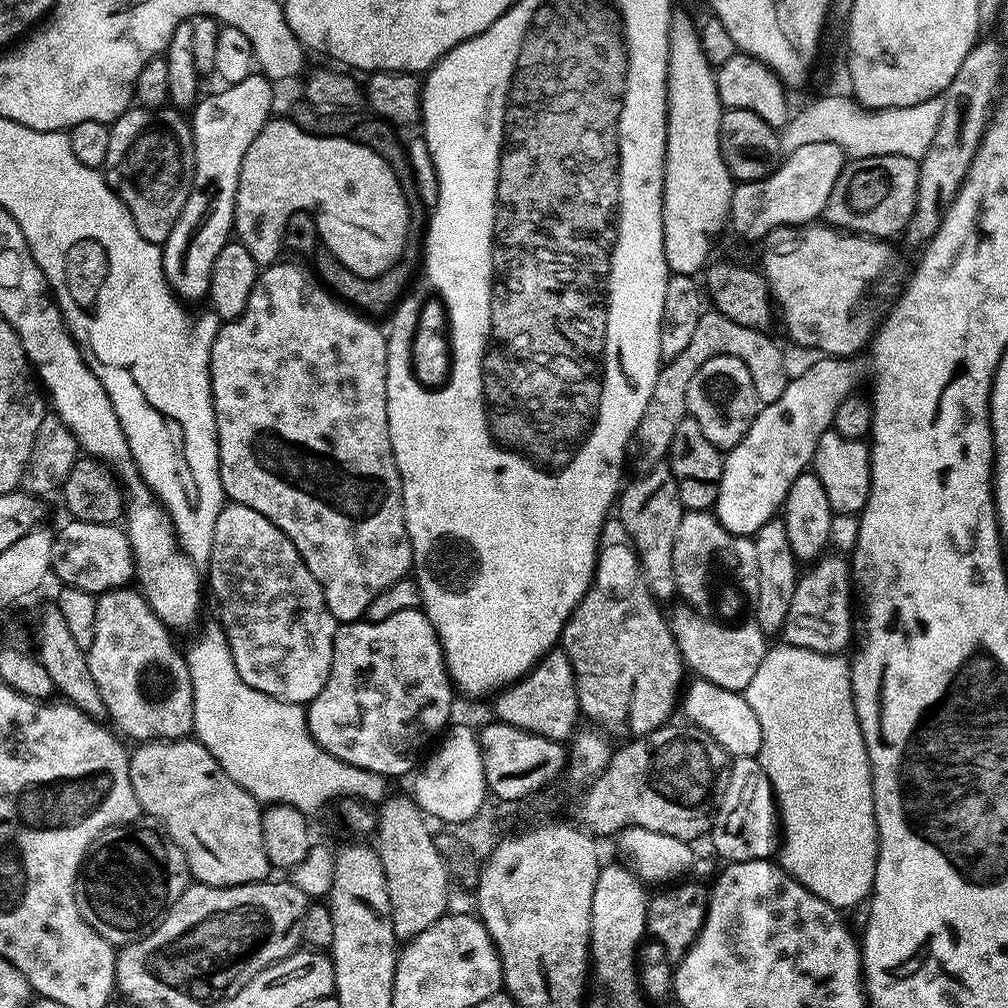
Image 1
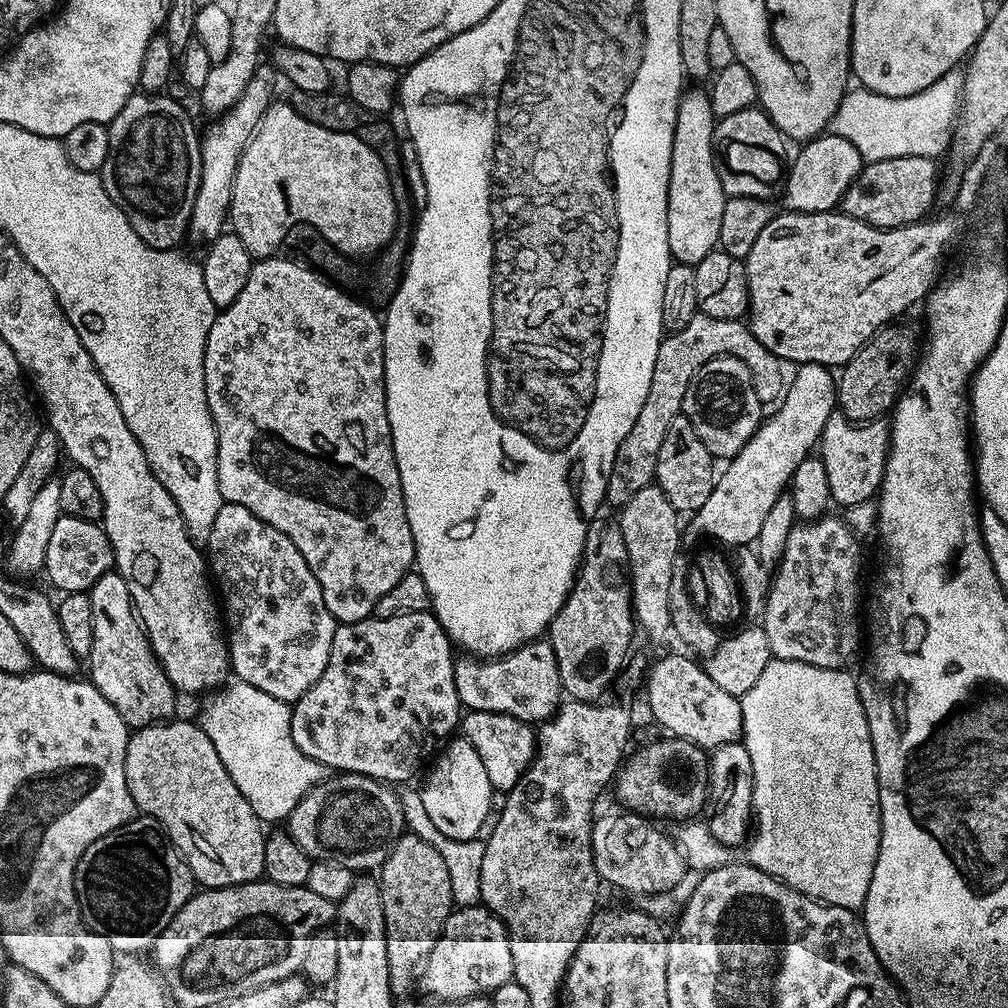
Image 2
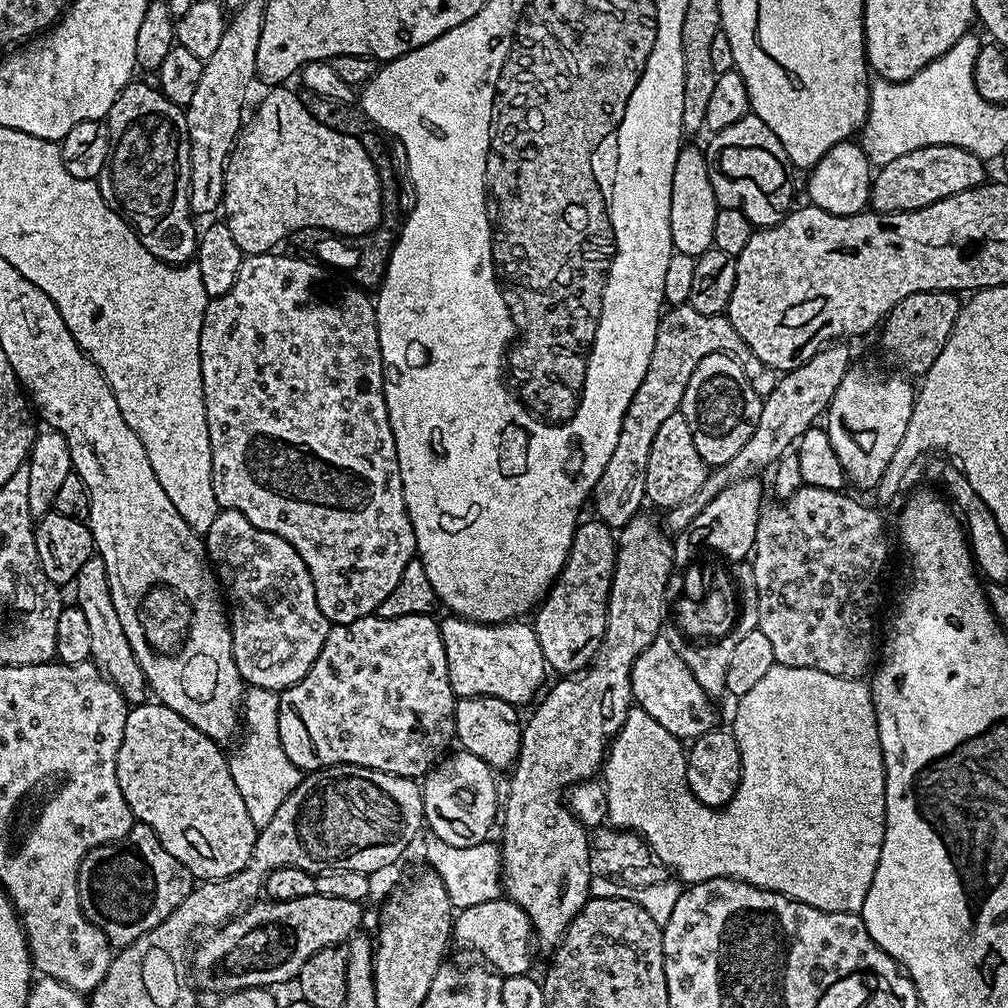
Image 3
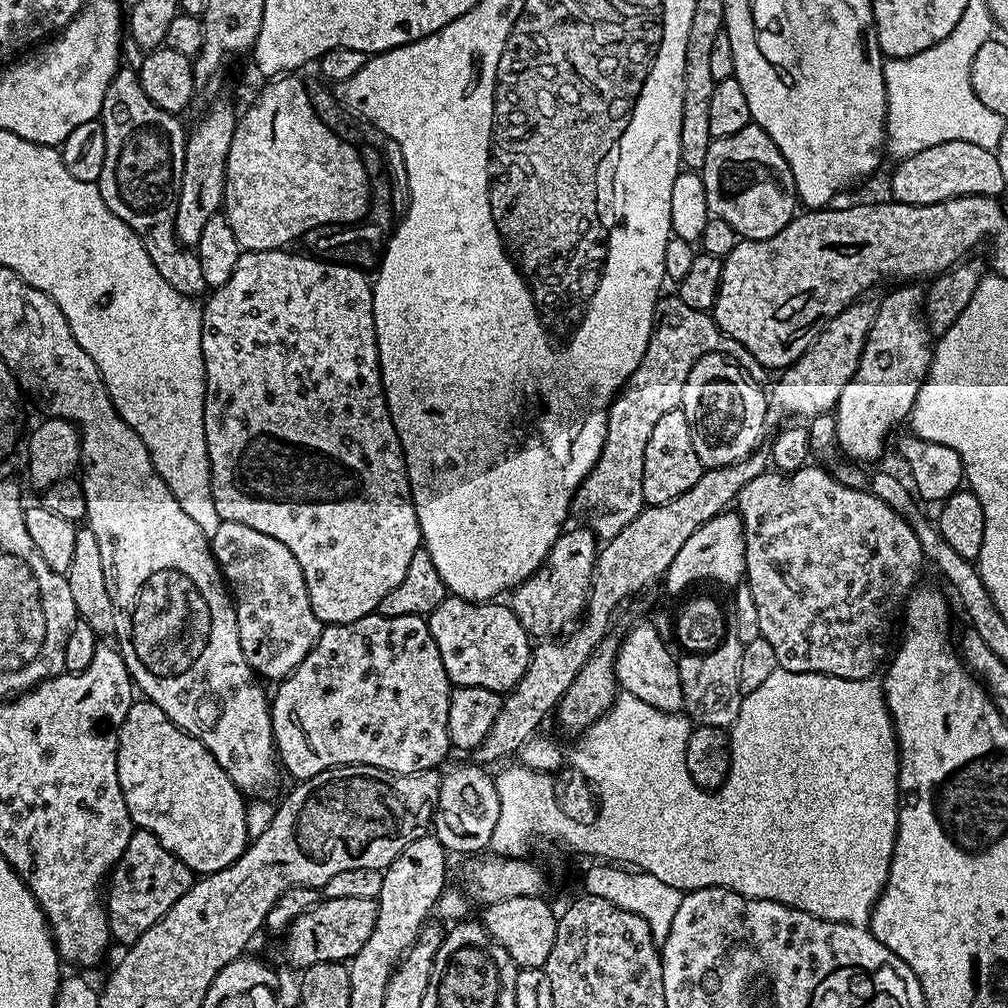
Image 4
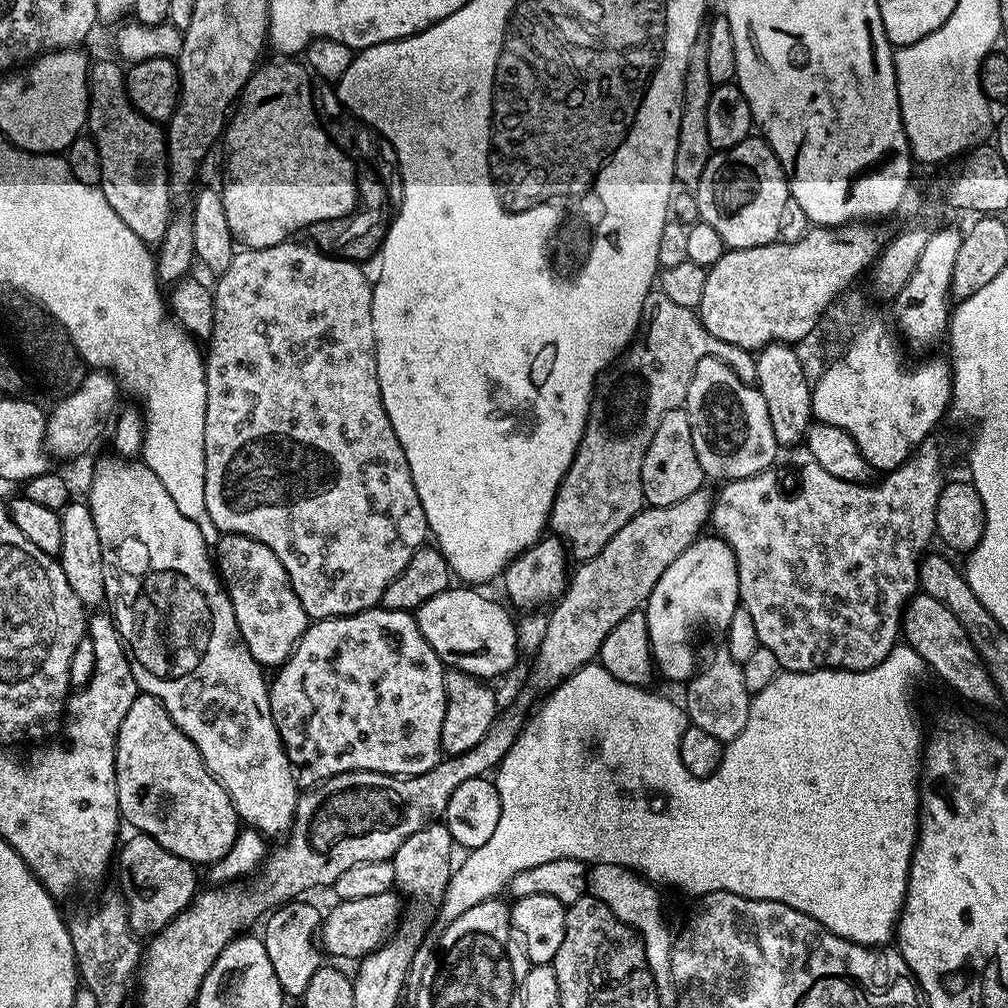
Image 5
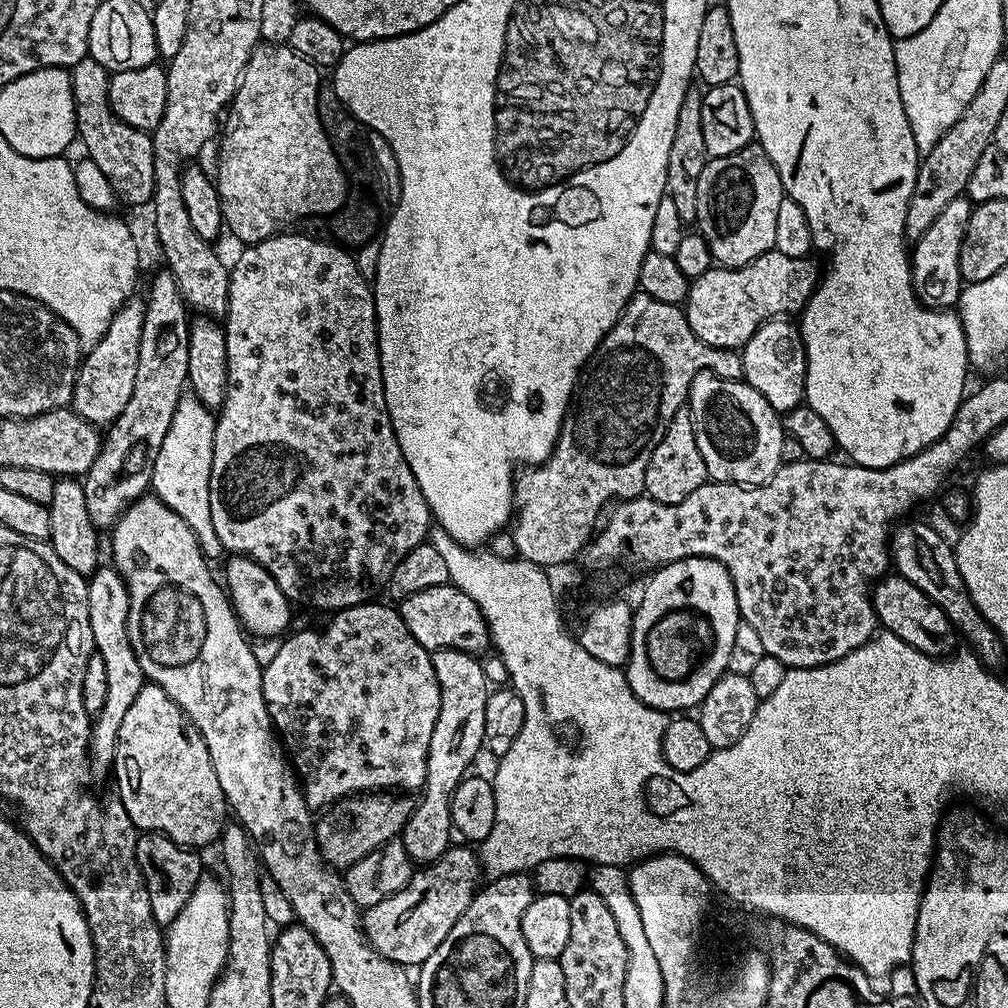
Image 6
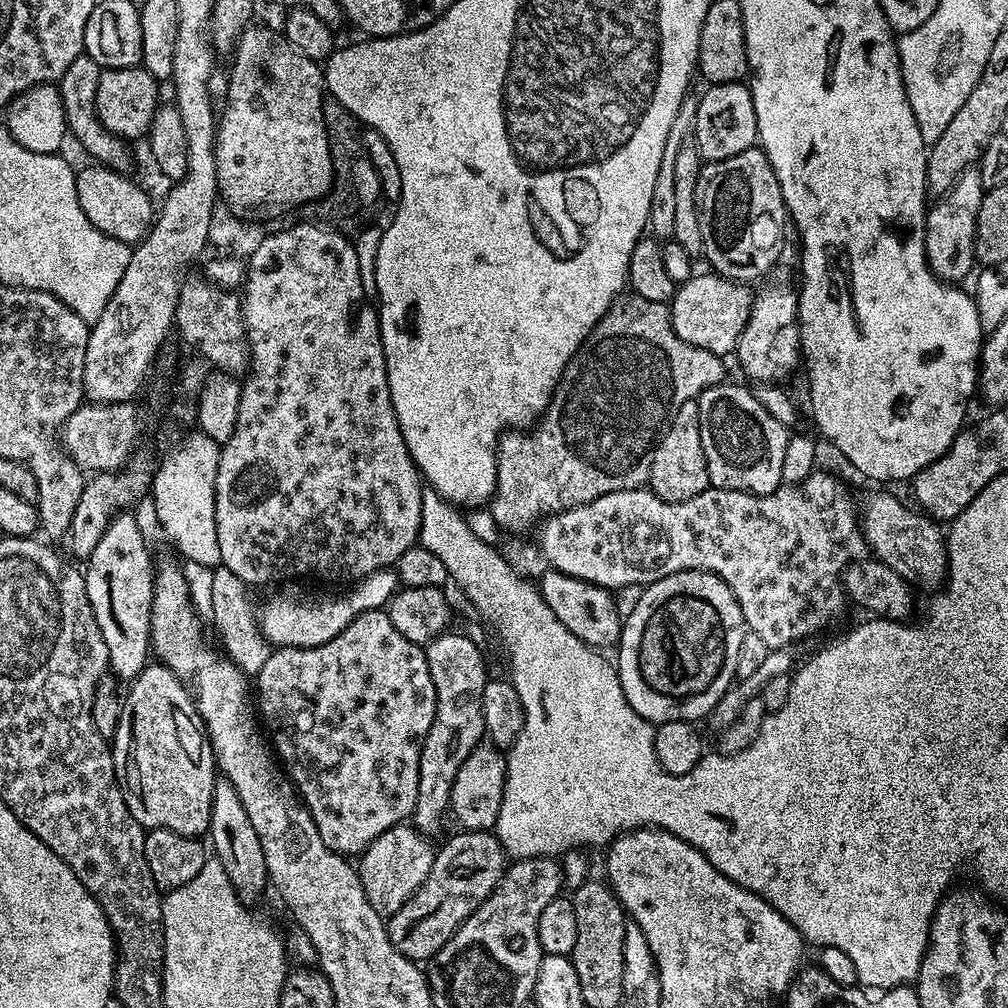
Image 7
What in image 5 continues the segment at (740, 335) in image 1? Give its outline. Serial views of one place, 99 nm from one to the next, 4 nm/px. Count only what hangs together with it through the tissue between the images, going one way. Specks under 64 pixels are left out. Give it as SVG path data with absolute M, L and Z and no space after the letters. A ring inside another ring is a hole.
M659 290L649 292L638 335L596 381L582 442L554 498L550 528L570 549L573 561L594 558L645 507L642 458L663 416L683 405L694 366L707 356L730 366L742 382L756 384L756 356L749 349L714 338L693 309L677 306Z

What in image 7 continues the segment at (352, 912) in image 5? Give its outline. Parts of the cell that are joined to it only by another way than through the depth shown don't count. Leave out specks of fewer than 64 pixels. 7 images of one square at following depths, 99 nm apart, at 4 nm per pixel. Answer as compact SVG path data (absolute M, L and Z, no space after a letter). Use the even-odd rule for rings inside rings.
M460 830L457 833L457 836L450 837L444 845L436 848L434 866L430 866L426 882L418 886L416 893L393 916L387 917L390 942L394 942L398 951L411 960L431 961L432 957L438 954L438 950L442 950L442 946L446 946L446 942L450 942L453 934L464 925L466 918L470 918L470 914L478 910L482 902L486 902L488 895L496 889L498 882L504 877L506 853L495 834L488 830Z

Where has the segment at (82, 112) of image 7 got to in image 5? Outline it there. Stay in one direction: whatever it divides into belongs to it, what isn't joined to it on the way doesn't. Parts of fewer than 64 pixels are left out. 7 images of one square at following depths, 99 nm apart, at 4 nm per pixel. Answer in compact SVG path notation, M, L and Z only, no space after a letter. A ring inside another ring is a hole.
M100 60L91 65L88 74L88 119L87 131L91 140L96 144L100 159L100 183L98 187L104 192L106 202L114 206L114 214L142 238L142 242L149 246L159 245L166 234L166 226L174 215L174 197L172 187L168 184L168 141L163 127L155 120L147 120L130 102L128 91L124 85L126 75L121 61Z

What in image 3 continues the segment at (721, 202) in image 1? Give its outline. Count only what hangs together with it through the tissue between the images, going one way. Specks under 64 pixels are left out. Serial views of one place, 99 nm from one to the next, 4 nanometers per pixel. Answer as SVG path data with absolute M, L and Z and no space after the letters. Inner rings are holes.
M681 147L674 162L674 178L670 194L670 230L673 249L698 257L713 247L714 222L718 209L714 186L710 186L710 170L703 151L698 147Z

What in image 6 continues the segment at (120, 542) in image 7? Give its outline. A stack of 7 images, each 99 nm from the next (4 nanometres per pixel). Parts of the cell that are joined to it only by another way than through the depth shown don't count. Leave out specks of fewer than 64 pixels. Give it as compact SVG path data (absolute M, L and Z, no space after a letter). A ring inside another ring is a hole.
M101 566L92 573L88 580L88 609L90 610L90 626L94 630L94 642L96 652L106 662L106 682L108 683L108 697L106 706L100 711L100 715L91 721L92 738L90 741L90 768L93 773L104 772L113 767L116 758L116 739L118 730L122 726L122 718L126 718L126 710L138 698L138 690L146 683L142 666L138 666L138 658L128 641L128 587L124 585L124 579L112 566Z

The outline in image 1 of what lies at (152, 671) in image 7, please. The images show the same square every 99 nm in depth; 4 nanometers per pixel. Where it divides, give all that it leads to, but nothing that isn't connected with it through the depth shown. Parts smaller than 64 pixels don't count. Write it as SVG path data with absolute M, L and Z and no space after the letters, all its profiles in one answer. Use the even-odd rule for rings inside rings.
M199 740L141 743L131 749L128 769L141 809L160 816L163 831L182 850L189 873L199 883L225 888L269 879L266 846L262 846L260 801L254 799L251 792L242 790Z

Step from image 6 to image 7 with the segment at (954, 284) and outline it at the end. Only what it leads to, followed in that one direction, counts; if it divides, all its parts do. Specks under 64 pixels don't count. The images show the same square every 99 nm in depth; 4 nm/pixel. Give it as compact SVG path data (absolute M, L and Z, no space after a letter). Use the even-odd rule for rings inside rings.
M979 167L968 168L956 179L945 196L939 197L927 209L924 217L924 245L930 270L941 282L964 282L973 275L976 262L976 227L978 209L982 206L985 186Z

